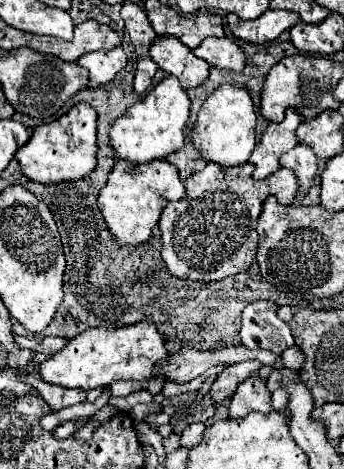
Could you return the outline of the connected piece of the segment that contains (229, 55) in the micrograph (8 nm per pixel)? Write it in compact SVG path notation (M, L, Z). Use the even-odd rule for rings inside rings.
M224 36L224 38L206 38L192 52L198 58L208 60L212 66L222 68L222 70L238 70L240 72L246 66L246 54L228 36Z

